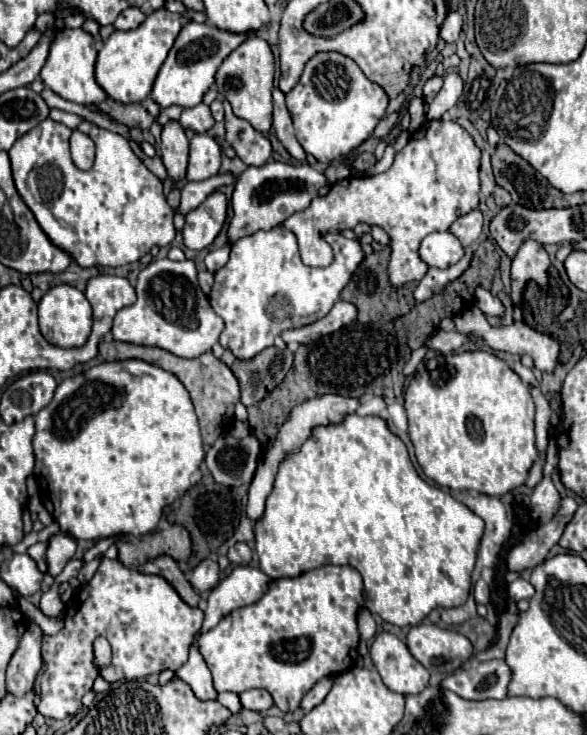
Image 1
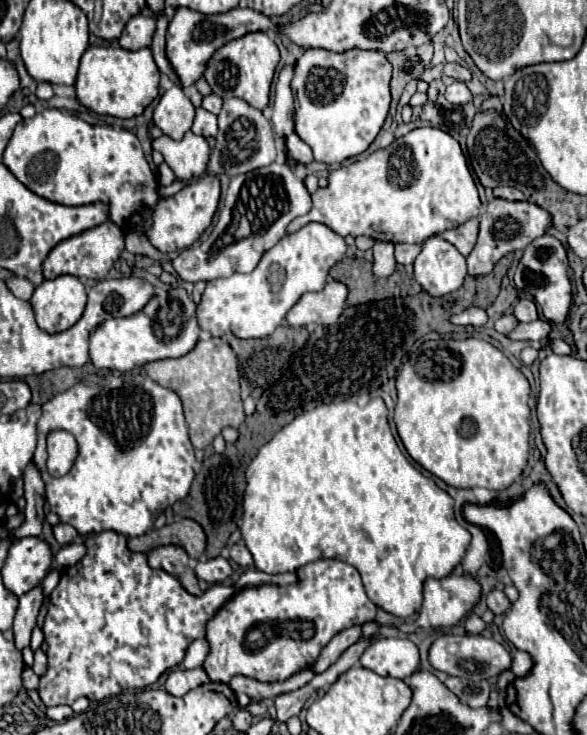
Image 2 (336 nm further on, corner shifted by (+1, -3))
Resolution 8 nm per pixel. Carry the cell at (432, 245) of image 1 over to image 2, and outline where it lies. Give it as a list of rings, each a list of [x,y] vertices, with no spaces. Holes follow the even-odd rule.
[[[433,235],[415,259],[415,279],[433,297],[457,291],[467,275],[465,257],[445,239]]]

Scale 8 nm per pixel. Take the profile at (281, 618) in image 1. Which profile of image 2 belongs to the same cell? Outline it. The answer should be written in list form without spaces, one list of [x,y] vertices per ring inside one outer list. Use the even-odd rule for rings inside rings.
[[[319,559],[319,561],[307,563],[305,567],[299,567],[299,569],[297,569],[297,577],[299,577],[299,581],[297,581],[295,585],[285,585],[285,587],[279,587],[279,585],[263,585],[263,587],[255,587],[255,589],[243,589],[243,591],[235,593],[235,595],[215,613],[215,617],[207,623],[207,635],[205,635],[205,637],[207,637],[209,645],[211,645],[211,651],[209,651],[209,655],[207,655],[205,663],[203,663],[203,669],[207,671],[207,675],[209,675],[211,681],[229,683],[235,675],[245,675],[245,677],[251,677],[251,679],[257,679],[257,681],[285,681],[285,679],[289,679],[293,673],[297,673],[297,671],[301,671],[301,669],[309,669],[309,667],[315,663],[315,659],[319,657],[319,653],[323,651],[323,647],[325,647],[337,633],[341,633],[341,631],[345,631],[345,629],[349,629],[349,627],[353,627],[353,625],[363,625],[363,623],[367,623],[367,621],[375,621],[375,611],[377,611],[377,607],[375,607],[375,603],[367,597],[367,593],[365,593],[365,589],[363,589],[363,583],[361,583],[361,575],[359,575],[359,571],[357,571],[353,565],[343,563],[343,561],[339,561],[339,559]]]

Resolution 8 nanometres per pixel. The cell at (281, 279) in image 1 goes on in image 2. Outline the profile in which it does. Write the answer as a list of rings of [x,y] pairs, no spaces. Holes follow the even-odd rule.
[[[307,223],[297,233],[285,235],[275,247],[271,247],[261,257],[255,271],[247,275],[233,273],[231,277],[209,281],[201,303],[197,305],[201,329],[213,337],[223,337],[227,331],[239,339],[269,337],[303,293],[325,287],[329,269],[345,257],[345,251],[347,243],[341,235],[323,223]]]

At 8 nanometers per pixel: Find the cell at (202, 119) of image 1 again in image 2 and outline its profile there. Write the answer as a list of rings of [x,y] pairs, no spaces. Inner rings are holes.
[[[199,107],[195,113],[195,121],[193,121],[191,131],[201,137],[215,137],[217,135],[217,117],[213,113],[205,111],[203,107]]]

